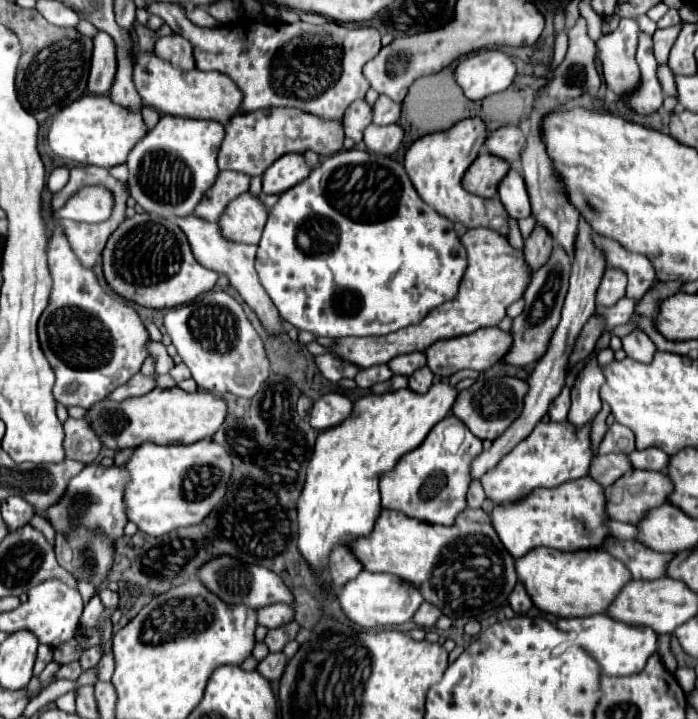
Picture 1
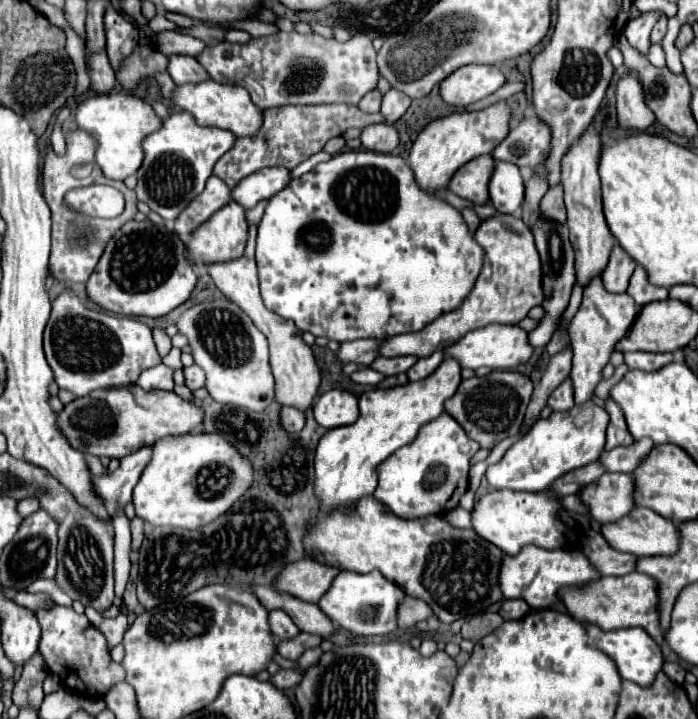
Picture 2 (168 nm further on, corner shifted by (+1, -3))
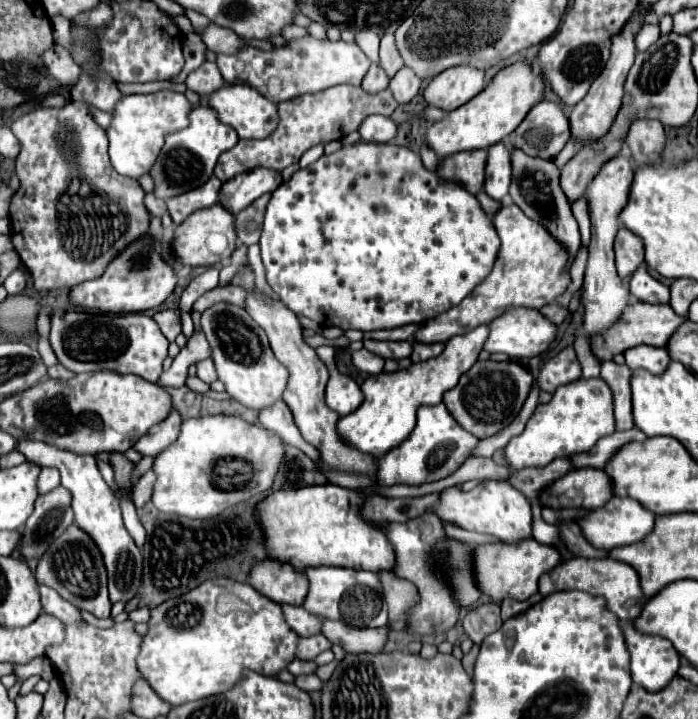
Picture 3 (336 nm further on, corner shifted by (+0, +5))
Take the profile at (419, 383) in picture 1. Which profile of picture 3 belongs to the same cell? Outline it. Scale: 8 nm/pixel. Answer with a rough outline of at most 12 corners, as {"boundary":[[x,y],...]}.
{"boundary":[[413,341],[411,361],[421,363],[437,357],[443,343],[423,345]]}

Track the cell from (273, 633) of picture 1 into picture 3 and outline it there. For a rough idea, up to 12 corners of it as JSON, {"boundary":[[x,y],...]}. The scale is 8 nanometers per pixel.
{"boundary":[[321,633],[299,637],[295,657],[311,661],[331,641]]}

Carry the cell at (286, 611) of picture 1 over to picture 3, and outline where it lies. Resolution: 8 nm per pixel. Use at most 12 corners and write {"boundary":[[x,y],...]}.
{"boundary":[[281,605],[287,625],[301,637],[321,631],[319,617]]}

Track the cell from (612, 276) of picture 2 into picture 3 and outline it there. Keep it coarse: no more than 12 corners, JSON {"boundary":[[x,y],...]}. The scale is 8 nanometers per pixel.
{"boundary":[[627,229],[615,237],[621,279],[643,263],[643,243]]}

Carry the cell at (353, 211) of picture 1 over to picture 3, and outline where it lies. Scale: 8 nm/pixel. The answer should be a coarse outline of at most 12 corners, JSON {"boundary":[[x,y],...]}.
{"boundary":[[391,143],[269,199],[261,257],[299,317],[377,331],[459,305],[499,237]]}

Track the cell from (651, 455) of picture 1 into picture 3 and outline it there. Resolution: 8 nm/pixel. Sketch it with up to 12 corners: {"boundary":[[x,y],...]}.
{"boundary":[[637,427],[611,433],[587,453],[571,457],[577,467],[603,469],[627,443],[645,441]]}

